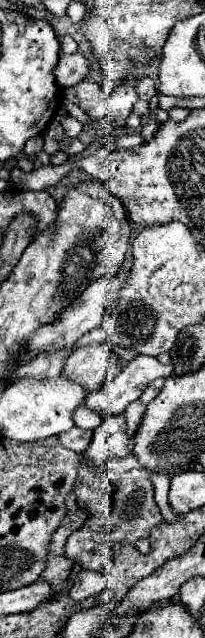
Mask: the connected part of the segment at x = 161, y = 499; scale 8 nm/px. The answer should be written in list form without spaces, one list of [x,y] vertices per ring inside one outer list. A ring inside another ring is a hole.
[[[152,473],[155,500],[166,521],[177,520],[178,515],[172,511],[168,502],[168,491],[170,489],[170,477],[166,473]]]

